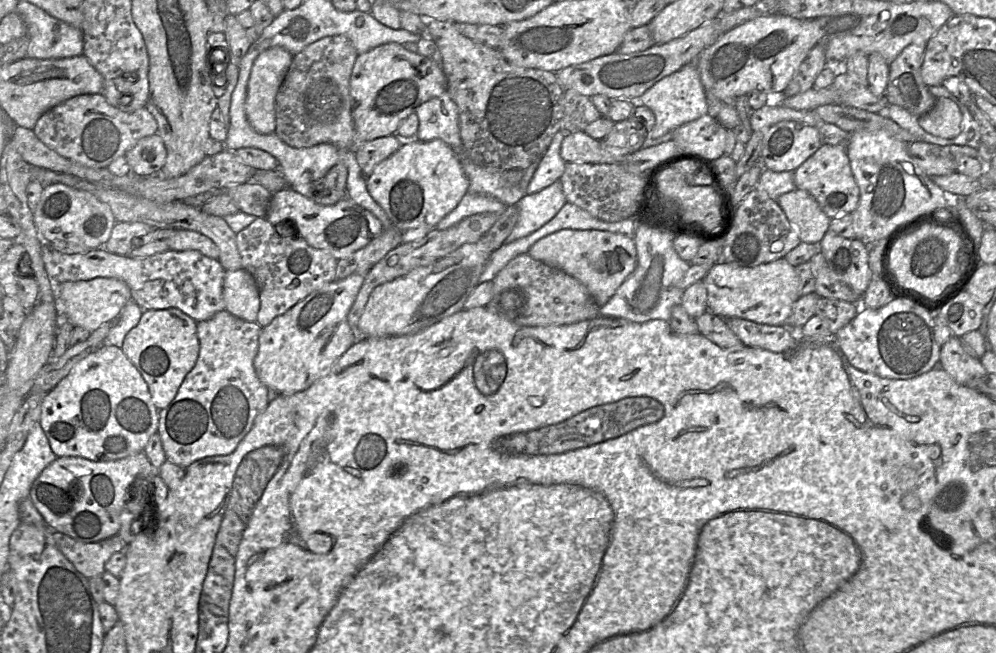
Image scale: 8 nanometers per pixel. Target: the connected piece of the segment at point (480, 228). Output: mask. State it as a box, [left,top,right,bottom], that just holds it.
[347,212,500,328]

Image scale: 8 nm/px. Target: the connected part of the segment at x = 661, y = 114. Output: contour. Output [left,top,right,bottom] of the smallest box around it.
[636,57,708,139]

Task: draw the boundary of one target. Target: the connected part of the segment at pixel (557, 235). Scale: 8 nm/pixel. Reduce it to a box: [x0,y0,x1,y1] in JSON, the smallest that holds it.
[528,229,637,307]

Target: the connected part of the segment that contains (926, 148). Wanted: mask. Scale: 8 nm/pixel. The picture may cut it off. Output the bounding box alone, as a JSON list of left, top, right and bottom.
[908,141,956,177]

